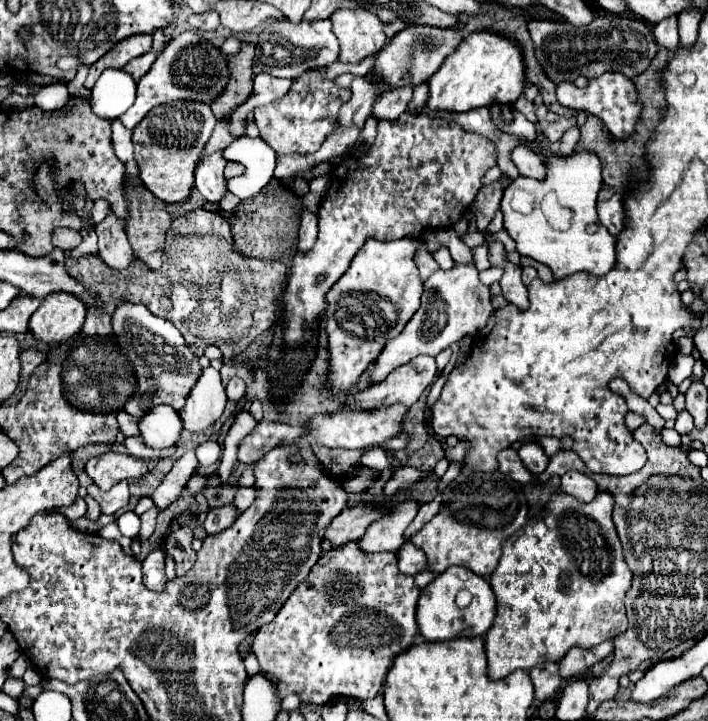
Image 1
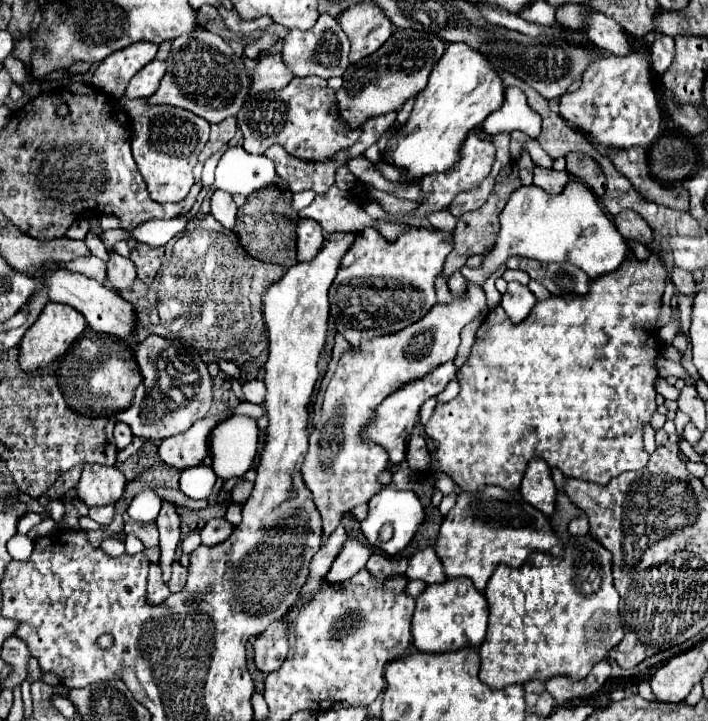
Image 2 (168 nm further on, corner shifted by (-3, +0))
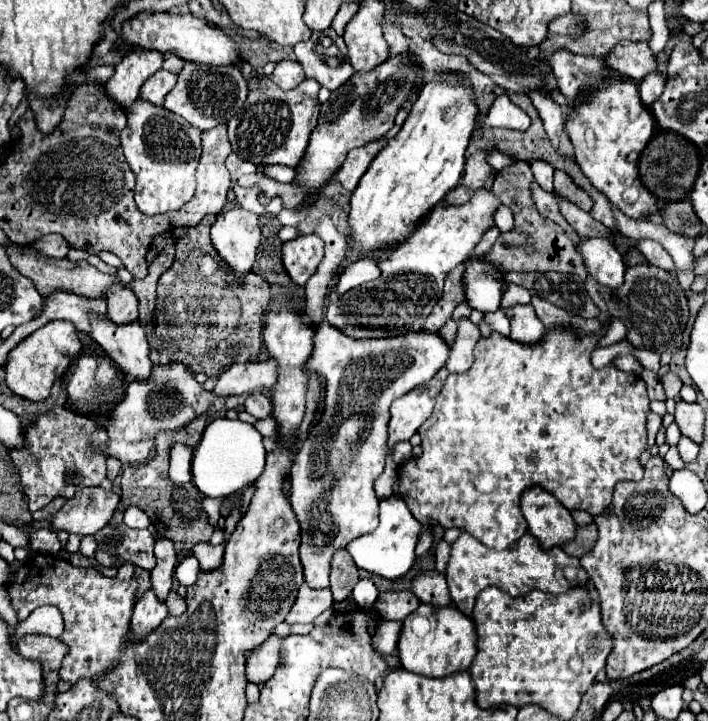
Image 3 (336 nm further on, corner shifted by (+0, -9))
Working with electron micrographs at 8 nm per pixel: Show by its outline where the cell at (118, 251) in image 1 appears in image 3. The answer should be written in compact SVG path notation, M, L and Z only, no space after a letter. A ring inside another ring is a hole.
M122 282L110 286L106 300L108 300L108 316L116 324L124 324L138 318L138 298Z

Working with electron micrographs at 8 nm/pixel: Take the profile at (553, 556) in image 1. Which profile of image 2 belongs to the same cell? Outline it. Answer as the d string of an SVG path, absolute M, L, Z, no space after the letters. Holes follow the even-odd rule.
M591 535L587 537L573 537L569 539L569 543L565 543L565 557L563 559L555 559L547 553L531 553L529 561L519 567L519 569L511 569L507 565L499 565L487 587L485 587L485 599L489 605L489 627L487 627L487 635L483 645L479 647L479 657L481 657L481 669L479 669L479 679L491 687L491 689L503 689L505 685L517 685L517 683L527 683L531 679L539 679L539 681L547 681L551 677L563 675L569 679L585 679L585 675L589 675L589 671L593 669L593 665L597 665L601 659L607 657L607 653L623 639L623 629L621 629L621 619L619 619L619 593L613 587L613 577L611 577L611 555L605 547L601 547L595 539L591 539Z

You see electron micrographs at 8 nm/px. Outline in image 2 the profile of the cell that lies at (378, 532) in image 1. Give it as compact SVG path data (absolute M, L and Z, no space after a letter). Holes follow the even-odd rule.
M349 539L345 543L345 547L341 549L341 553L337 555L337 559L333 561L325 581L341 583L341 581L351 579L357 571L361 571L365 567L369 555L371 555L371 547L369 545L365 545L365 543L357 541L357 539Z

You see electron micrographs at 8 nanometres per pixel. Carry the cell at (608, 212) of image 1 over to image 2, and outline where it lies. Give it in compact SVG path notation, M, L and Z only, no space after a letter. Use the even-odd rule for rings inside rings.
M623 211L619 217L615 217L615 225L625 239L635 239L643 245L651 245L655 239L651 227L635 211Z

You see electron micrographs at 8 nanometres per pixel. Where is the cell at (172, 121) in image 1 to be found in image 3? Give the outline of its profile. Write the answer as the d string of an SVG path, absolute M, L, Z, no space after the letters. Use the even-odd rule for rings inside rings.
M138 98L126 108L128 124L120 132L126 162L136 174L136 204L144 214L162 214L182 208L194 196L194 172L202 154L200 132L182 116Z

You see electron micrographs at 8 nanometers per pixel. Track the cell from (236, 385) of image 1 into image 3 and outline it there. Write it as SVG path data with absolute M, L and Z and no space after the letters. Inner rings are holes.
M258 392L258 394L250 394L248 398L246 398L246 402L244 402L244 410L248 412L248 414L252 414L254 418L266 418L266 416L270 416L270 398L268 396L264 396L262 392Z

